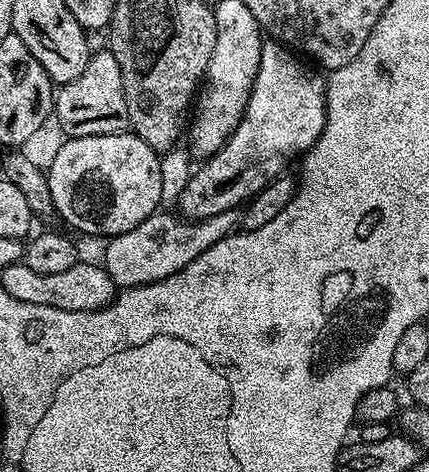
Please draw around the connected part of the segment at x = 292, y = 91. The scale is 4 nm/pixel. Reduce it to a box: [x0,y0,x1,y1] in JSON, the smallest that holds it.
[176,43,326,221]

